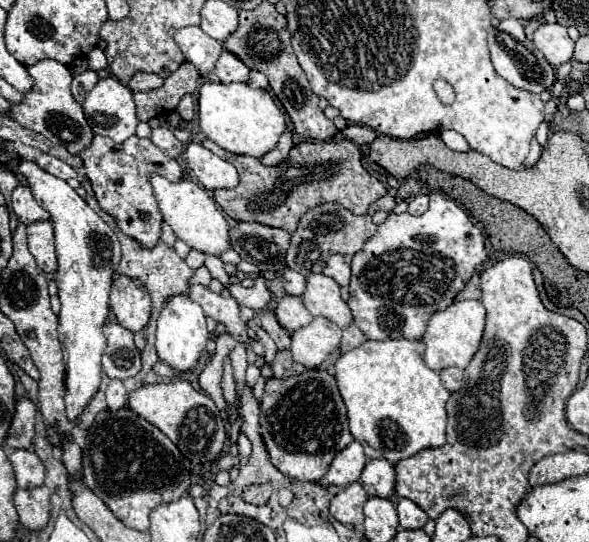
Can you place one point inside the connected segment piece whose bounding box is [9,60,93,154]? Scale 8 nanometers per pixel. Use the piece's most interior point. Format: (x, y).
(48, 108)

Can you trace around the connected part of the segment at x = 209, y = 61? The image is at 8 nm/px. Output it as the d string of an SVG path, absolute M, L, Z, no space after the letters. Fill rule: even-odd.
M185 26L177 30L175 42L181 48L187 62L191 62L201 74L209 74L223 52L223 44L207 36L199 26Z

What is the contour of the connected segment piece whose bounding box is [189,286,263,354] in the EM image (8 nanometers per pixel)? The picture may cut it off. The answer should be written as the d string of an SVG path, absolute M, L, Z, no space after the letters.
M193 286L189 292L189 298L193 302L197 302L209 318L223 322L227 326L227 332L233 334L239 342L251 346L257 354L263 354L261 342L249 340L249 336L245 332L245 324L239 318L239 304L235 302L235 298L223 298L221 294L215 294L203 286Z

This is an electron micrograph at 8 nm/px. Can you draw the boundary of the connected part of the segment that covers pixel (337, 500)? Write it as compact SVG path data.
M353 482L345 486L333 500L331 500L331 514L341 524L357 526L363 522L363 502L367 500L367 494L359 482Z

